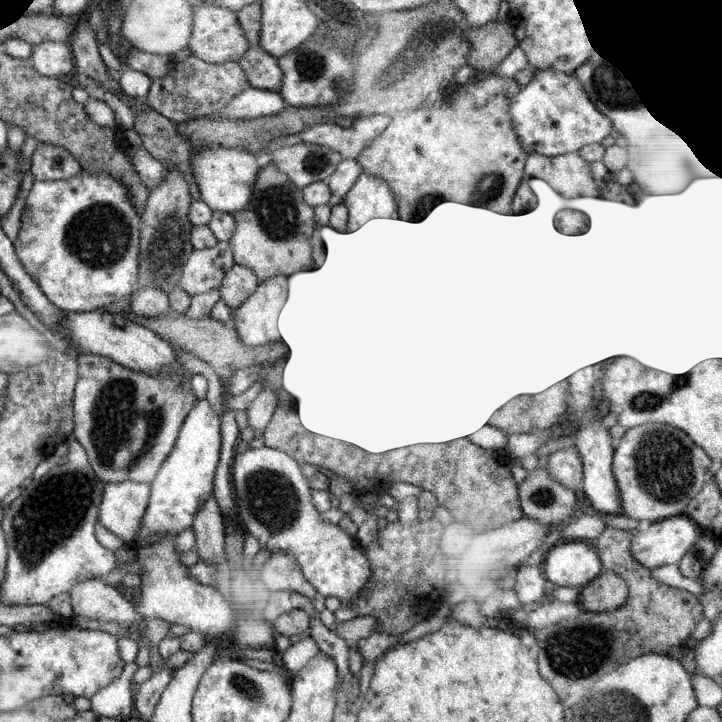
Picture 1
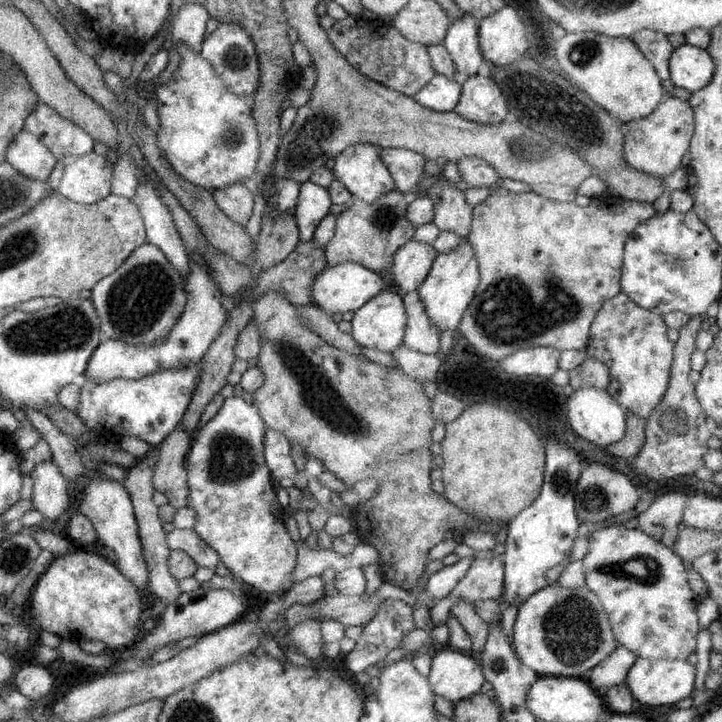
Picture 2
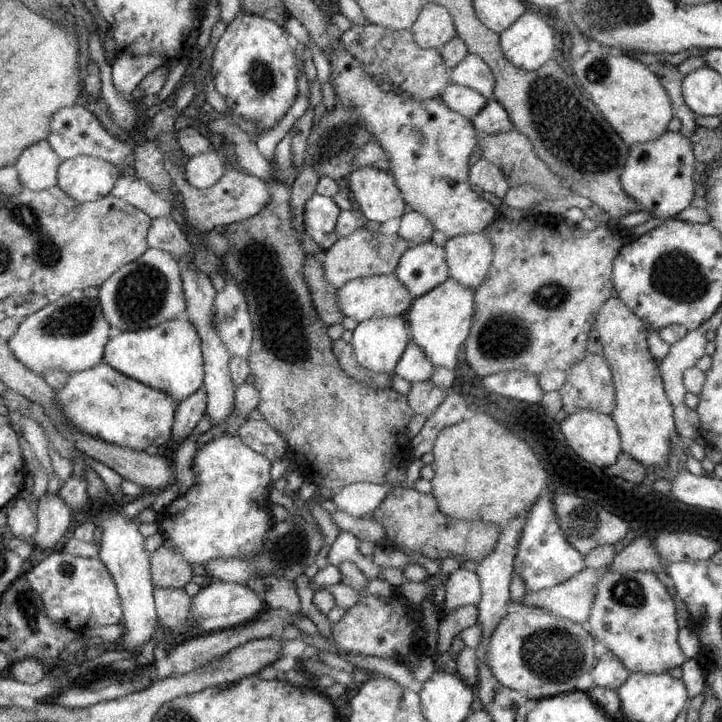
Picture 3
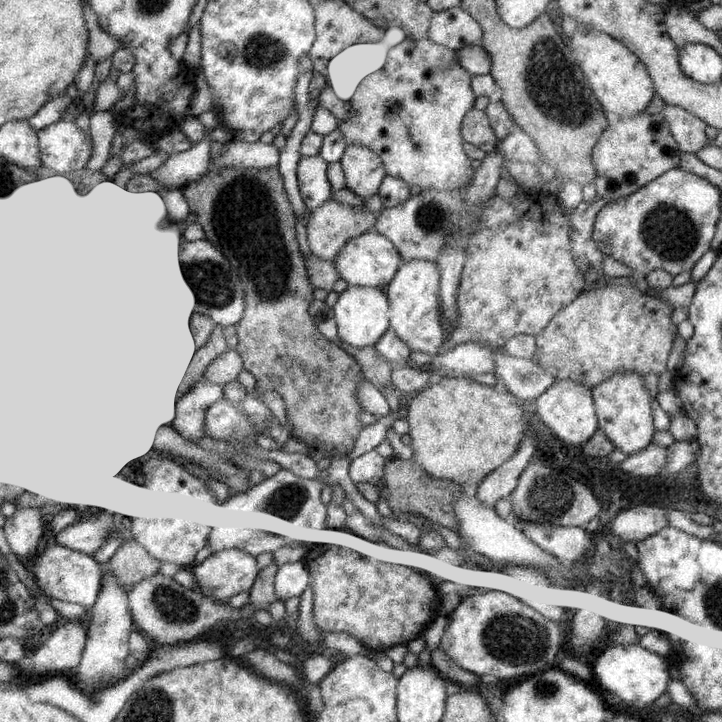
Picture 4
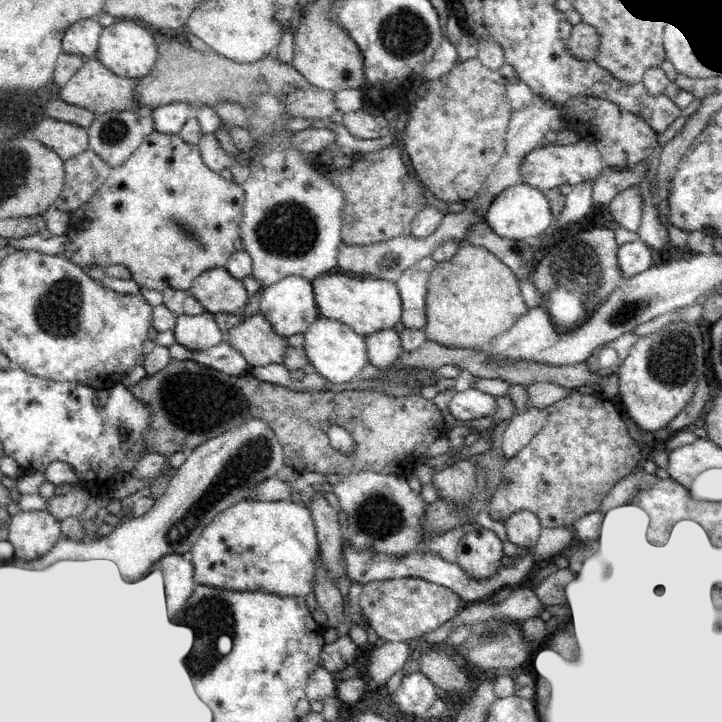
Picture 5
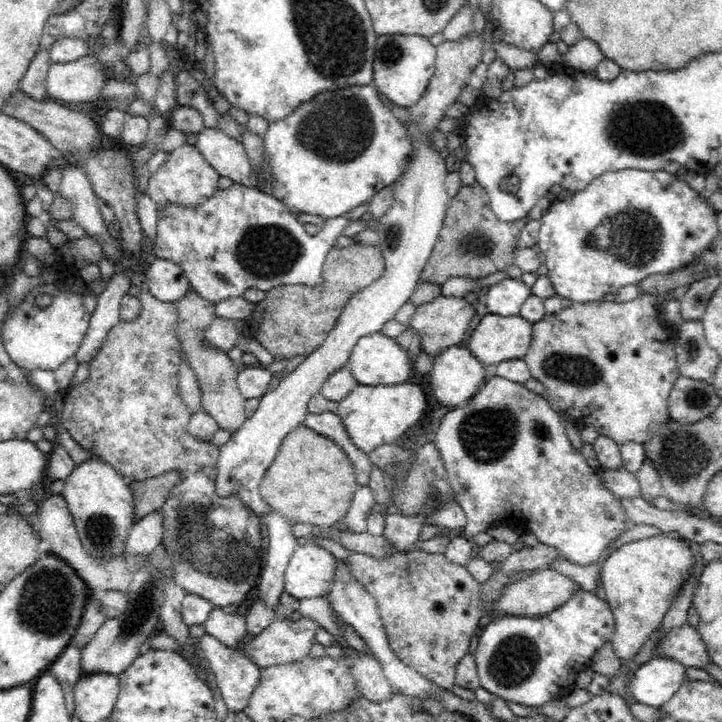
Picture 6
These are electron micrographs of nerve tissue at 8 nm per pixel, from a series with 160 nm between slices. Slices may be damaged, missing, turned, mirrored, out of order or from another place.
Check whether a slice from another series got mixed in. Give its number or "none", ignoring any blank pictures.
none

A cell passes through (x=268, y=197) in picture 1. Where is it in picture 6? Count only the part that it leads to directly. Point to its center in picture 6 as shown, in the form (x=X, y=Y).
(x=441, y=325)

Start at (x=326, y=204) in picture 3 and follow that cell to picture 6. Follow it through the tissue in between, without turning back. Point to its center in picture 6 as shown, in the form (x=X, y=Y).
(x=504, y=300)

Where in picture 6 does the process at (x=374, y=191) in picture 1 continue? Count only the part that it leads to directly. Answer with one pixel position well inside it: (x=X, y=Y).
(x=371, y=416)

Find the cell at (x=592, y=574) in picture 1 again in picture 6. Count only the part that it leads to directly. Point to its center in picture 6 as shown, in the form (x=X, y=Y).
(x=7, y=467)

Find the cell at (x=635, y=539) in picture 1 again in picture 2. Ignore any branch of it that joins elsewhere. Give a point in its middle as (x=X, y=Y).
(x=565, y=702)

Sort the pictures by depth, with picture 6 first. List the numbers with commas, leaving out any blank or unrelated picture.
6, 5, 4, 3, 2, 1

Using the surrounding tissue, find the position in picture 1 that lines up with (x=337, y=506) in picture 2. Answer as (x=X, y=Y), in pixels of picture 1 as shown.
(x=391, y=493)

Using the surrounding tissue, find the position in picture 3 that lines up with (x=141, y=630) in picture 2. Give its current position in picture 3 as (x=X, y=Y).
(x=132, y=630)

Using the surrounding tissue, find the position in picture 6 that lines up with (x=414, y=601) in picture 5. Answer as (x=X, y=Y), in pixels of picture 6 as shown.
(x=182, y=192)

